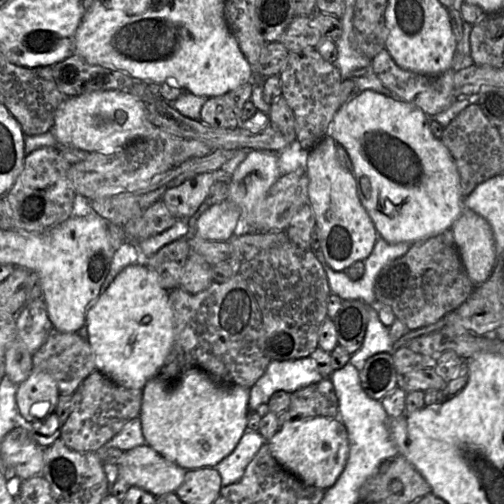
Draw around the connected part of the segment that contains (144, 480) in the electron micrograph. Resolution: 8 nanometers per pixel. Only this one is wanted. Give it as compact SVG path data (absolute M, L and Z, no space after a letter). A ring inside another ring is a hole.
M147 443L127 451L111 448L106 461L117 465L118 478L155 497L176 492L184 481L186 469L166 460Z

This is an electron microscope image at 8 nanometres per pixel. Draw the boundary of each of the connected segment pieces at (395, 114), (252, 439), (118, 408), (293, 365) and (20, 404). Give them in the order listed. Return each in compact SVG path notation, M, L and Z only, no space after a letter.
M364 90L340 106L329 127L328 135L345 148L351 159L361 203L380 236L391 244L415 243L450 229L465 208L456 163L442 140L431 132L430 120L413 104Z
M246 430L235 449L214 468L219 472L222 486L238 482L250 461L266 440L258 431Z
M100 371L91 372L72 394L73 408L62 424L60 439L78 452L96 452L121 431L130 420L139 417L142 390L118 385Z
M304 357L304 358L299 358L299 359L292 359L292 360L272 360L269 365L266 368L266 371L264 372L264 374L256 381L256 383L250 388L250 396L249 396L249 401L248 401L248 409L249 412L254 412L256 411L256 409L258 408L258 406L262 403L268 403L269 399L271 398L271 396L277 392L277 391L286 391L288 393L293 393L301 388L304 388L312 383L317 383L320 380L324 379L324 378L329 378L329 377L324 377L323 375L320 374L320 372L317 369L317 365L316 362L310 357Z
M32 369L29 377L17 385L16 406L23 423L44 420L55 411L60 392L48 373Z

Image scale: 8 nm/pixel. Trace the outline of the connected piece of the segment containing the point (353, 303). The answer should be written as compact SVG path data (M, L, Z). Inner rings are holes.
M343 300L332 319L337 341L351 356L357 352L364 340L369 319L369 305L361 300Z

